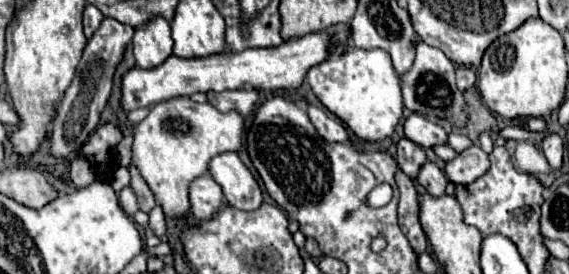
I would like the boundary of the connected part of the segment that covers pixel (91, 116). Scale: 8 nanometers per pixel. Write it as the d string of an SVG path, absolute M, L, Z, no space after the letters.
M105 18L99 30L91 36L83 50L83 58L77 66L77 74L71 82L71 86L65 92L65 98L61 100L55 120L53 120L53 134L51 134L51 154L55 158L67 158L71 152L77 152L83 142L89 138L89 134L97 128L101 110L105 108L111 90L113 90L113 74L123 60L127 44L133 40L135 30L127 24L121 24L113 18Z

